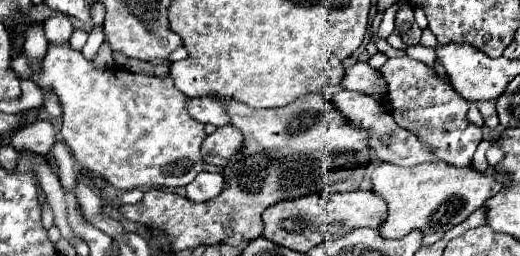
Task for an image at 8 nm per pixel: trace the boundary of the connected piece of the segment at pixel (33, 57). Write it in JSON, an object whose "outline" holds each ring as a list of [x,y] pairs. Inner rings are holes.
{"outline":[[[33,25],[33,27],[29,27],[27,29],[27,33],[25,33],[25,55],[29,57],[29,61],[31,61],[31,65],[41,65],[41,59],[45,57],[45,53],[47,53],[47,39],[45,39],[45,35],[43,35],[43,27],[41,25]]]}

